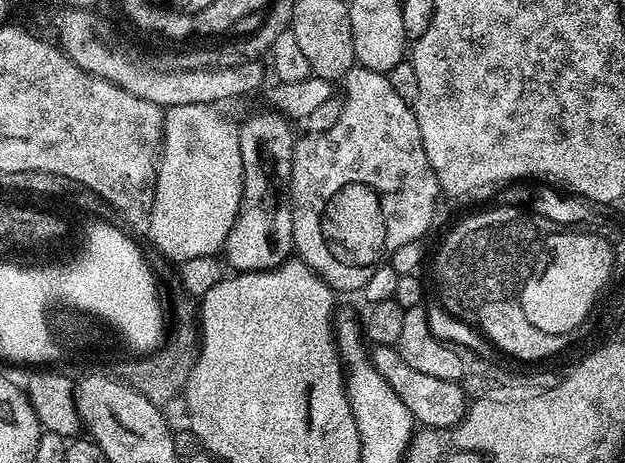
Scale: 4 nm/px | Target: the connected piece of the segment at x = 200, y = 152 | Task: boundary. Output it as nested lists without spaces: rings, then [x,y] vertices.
[[[182,105],[166,110],[163,119],[163,143],[155,171],[155,198],[149,238],[175,263],[197,256],[216,256],[222,250],[229,231],[235,226],[243,190],[241,147],[236,126],[231,126],[219,112],[218,108],[210,105]]]

